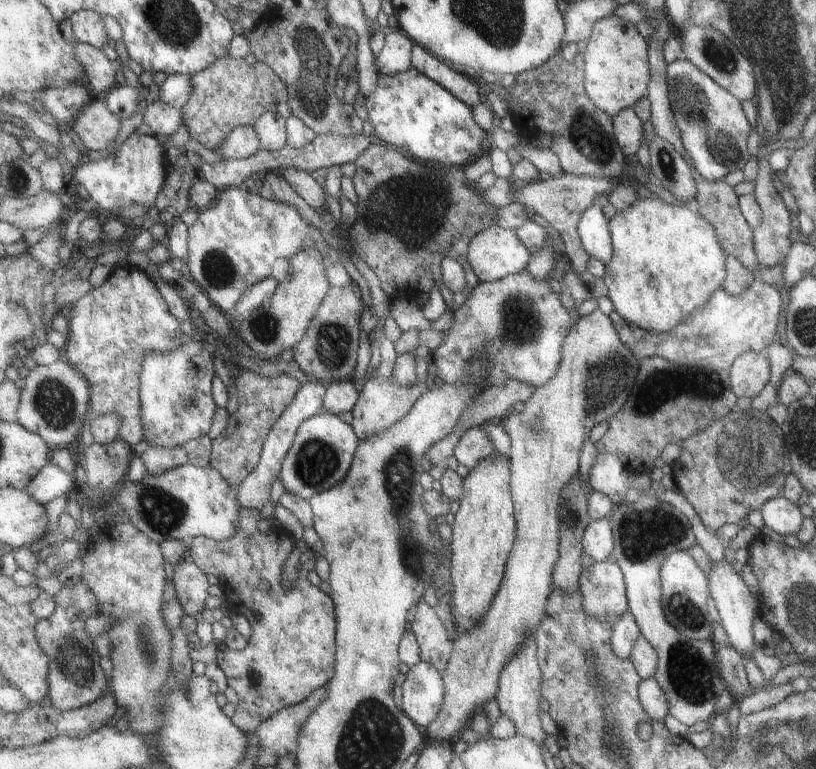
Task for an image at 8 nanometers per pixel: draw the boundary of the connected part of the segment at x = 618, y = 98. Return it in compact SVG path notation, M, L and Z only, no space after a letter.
M616 15L601 18L592 27L584 47L584 92L596 108L613 117L646 94L650 82L648 42L636 26Z

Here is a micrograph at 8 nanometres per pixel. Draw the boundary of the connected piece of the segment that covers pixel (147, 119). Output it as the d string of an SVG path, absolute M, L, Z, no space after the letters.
M159 100L148 106L143 122L148 124L156 135L170 136L186 124L186 116L182 108L168 106L166 102Z

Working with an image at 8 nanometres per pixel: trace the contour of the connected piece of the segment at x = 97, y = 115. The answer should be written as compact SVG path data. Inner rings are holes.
M97 96L95 101L84 112L79 113L76 122L71 126L80 136L83 144L93 155L103 155L104 150L114 146L122 118L103 100Z

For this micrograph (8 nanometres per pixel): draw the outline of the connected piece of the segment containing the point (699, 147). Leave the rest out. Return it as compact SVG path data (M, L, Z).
M684 57L667 64L666 76L670 106L676 126L680 128L682 146L696 173L714 182L743 169L752 160L746 147L752 127L744 115L742 103Z

